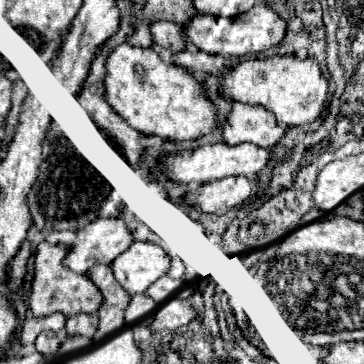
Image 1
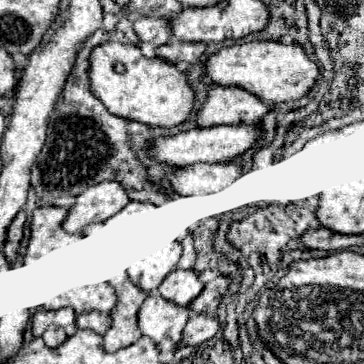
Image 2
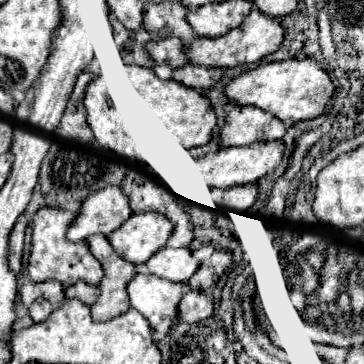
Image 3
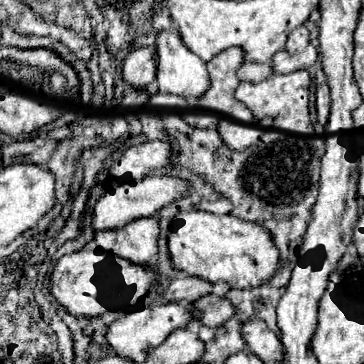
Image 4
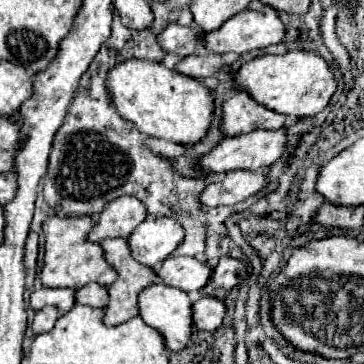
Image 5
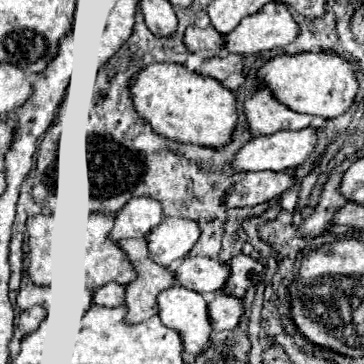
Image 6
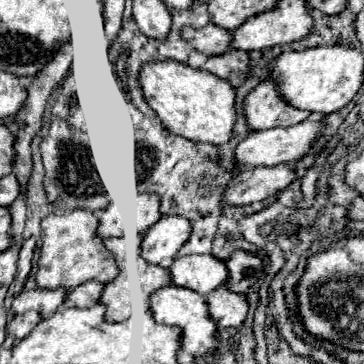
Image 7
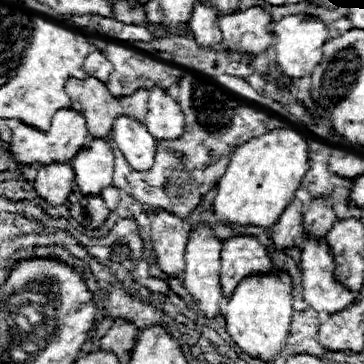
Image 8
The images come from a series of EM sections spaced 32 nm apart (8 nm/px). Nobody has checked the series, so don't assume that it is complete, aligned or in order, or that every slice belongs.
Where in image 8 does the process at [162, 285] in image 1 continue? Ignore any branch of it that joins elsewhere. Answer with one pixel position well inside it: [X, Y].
[93, 169]

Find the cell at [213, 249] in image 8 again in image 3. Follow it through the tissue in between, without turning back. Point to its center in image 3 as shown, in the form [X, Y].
[228, 167]

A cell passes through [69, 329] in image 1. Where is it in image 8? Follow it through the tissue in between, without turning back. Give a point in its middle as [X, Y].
[95, 65]

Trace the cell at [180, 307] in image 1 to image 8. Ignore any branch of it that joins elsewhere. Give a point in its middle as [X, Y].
[52, 183]

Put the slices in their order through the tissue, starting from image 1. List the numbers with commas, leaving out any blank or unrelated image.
1, 2, 3, 4, 5, 6, 7, 8

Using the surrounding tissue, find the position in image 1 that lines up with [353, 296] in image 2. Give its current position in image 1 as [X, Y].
[354, 263]

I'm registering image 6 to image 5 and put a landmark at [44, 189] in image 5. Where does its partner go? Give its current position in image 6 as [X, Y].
[29, 188]

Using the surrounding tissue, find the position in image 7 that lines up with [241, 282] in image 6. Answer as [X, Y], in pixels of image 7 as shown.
[239, 279]

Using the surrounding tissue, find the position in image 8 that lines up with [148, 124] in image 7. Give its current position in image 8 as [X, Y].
[252, 122]

